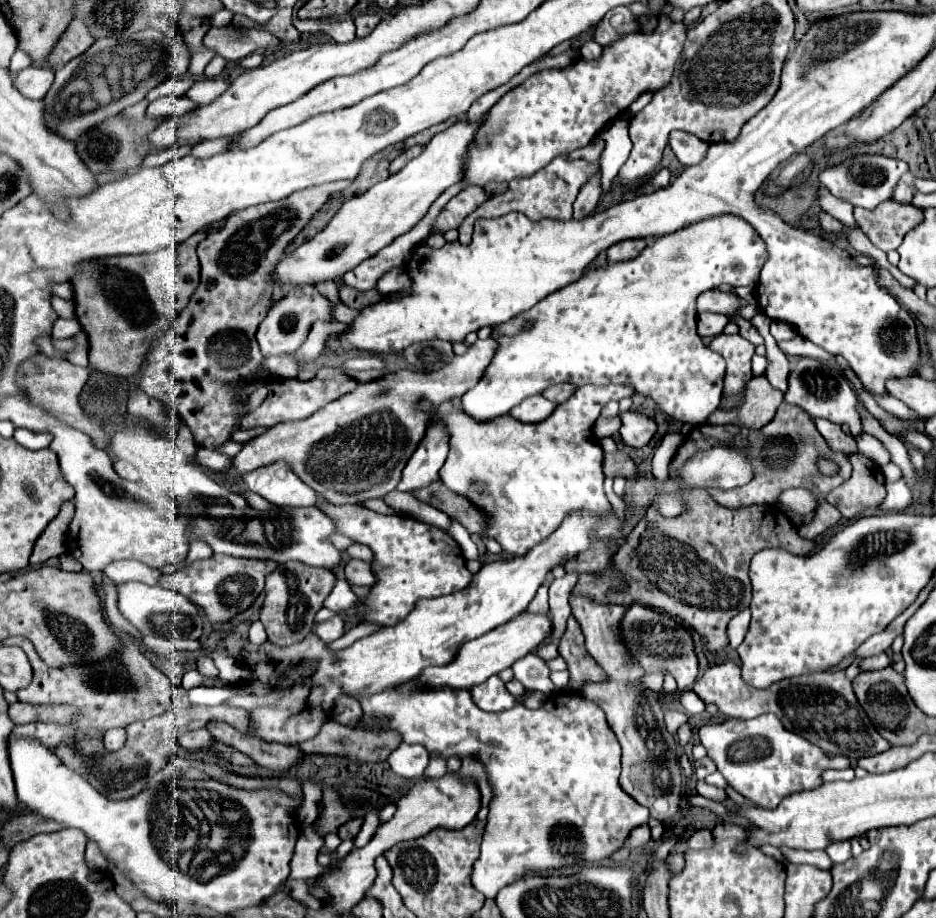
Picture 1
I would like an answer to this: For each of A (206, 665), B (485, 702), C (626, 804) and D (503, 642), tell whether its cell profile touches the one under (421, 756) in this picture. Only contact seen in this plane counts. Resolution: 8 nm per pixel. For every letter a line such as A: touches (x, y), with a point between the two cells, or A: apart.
A: apart
B: apart
C: touches (419, 743)
D: apart

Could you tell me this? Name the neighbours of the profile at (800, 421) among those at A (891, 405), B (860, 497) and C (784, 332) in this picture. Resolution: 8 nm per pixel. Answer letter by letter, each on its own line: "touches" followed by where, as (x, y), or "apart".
A: apart
B: touches (850, 473)
C: apart

